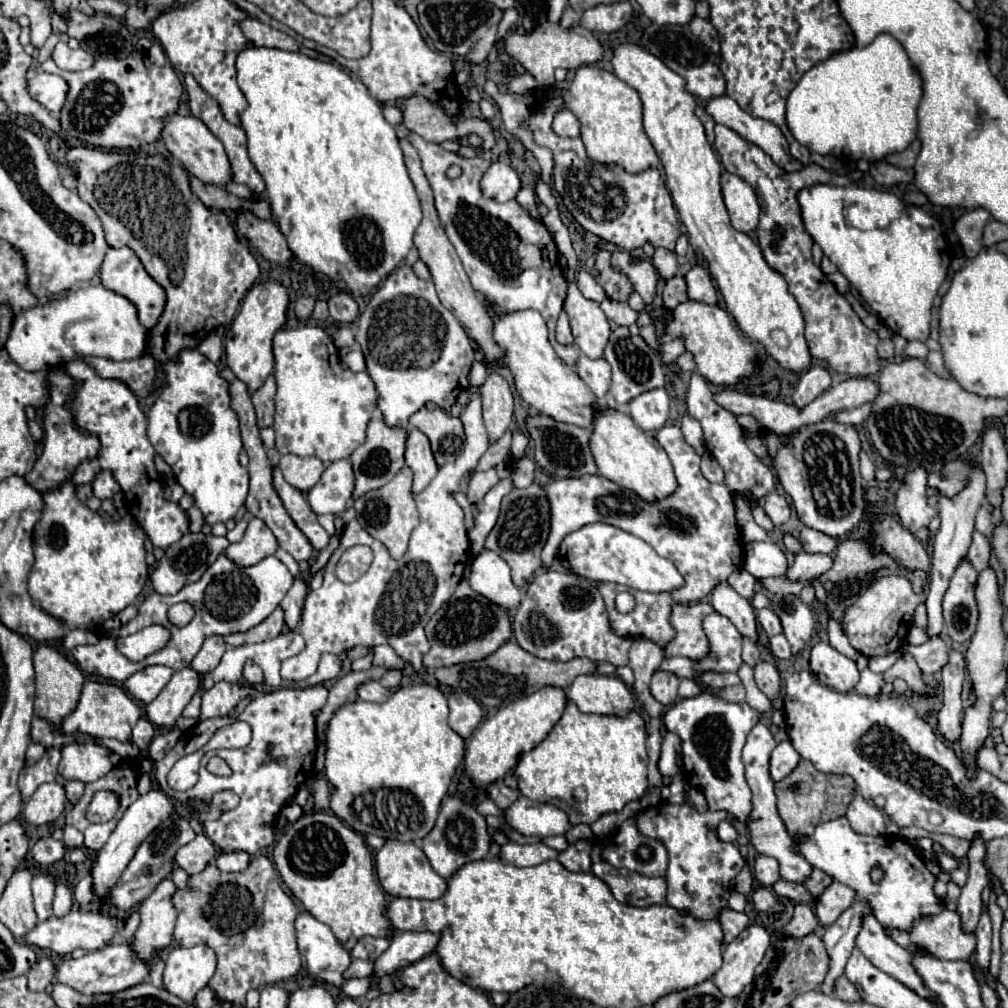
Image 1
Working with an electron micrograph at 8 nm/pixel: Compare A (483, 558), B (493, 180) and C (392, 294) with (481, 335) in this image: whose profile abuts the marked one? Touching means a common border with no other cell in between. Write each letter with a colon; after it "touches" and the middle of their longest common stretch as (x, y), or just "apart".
A: apart
B: apart
C: touches (451, 312)

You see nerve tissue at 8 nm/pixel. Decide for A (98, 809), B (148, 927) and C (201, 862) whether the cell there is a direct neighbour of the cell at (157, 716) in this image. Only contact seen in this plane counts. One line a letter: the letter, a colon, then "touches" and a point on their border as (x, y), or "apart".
A: apart
B: apart
C: apart

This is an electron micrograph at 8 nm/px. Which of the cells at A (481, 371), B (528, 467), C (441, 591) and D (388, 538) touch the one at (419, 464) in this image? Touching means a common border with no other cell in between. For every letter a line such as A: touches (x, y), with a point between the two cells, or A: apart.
A: apart
B: apart
C: touches (429, 482)
D: touches (412, 478)

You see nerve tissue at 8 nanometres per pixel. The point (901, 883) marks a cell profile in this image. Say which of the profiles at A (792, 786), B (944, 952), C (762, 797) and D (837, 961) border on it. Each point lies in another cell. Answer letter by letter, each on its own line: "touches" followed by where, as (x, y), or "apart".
A: touches (811, 834)
B: touches (915, 921)
C: touches (802, 855)
D: touches (865, 902)

